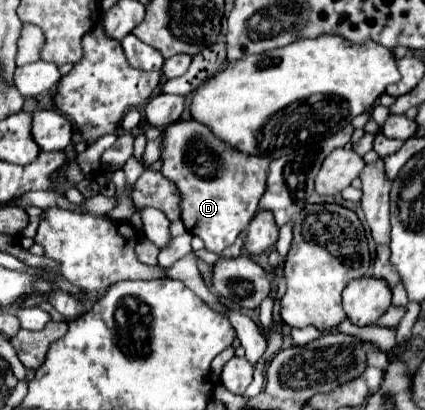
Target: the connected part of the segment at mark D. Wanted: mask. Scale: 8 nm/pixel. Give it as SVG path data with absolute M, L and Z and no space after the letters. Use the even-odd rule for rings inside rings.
M179 120L163 130L163 146L161 146L161 174L171 180L177 190L179 190L179 206L181 206L181 220L185 228L193 234L199 236L205 242L205 250L209 252L223 252L227 246L235 242L241 230L245 230L255 216L259 198L265 192L265 180L267 180L267 170L269 170L269 158L259 158L259 156L247 156L219 138L211 134L209 128L201 126L195 120Z

